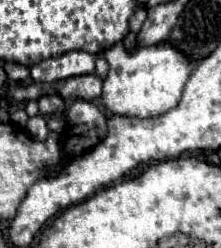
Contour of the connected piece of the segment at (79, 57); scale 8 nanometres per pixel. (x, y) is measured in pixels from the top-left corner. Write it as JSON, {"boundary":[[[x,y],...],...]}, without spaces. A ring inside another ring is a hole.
{"boundary":[[[69,51],[59,57],[45,59],[45,63],[37,63],[31,67],[31,77],[35,83],[53,83],[59,79],[87,75],[95,71],[95,55],[85,51]]]}

